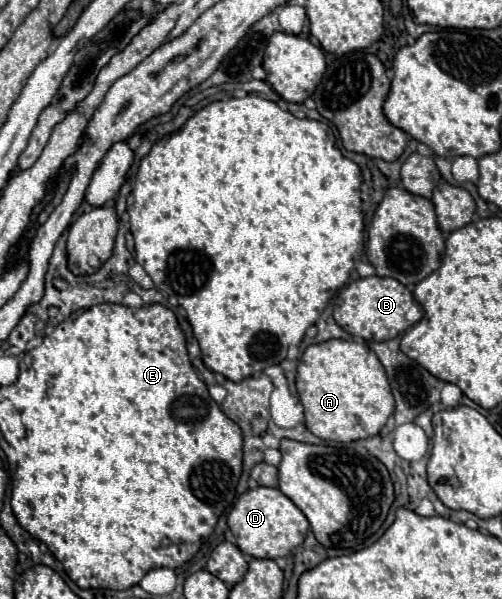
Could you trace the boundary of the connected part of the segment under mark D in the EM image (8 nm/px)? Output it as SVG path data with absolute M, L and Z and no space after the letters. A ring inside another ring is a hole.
M253 488L247 490L231 508L227 516L227 526L235 536L237 548L253 558L279 558L287 556L293 548L303 544L309 530L305 514L285 496L279 488Z

